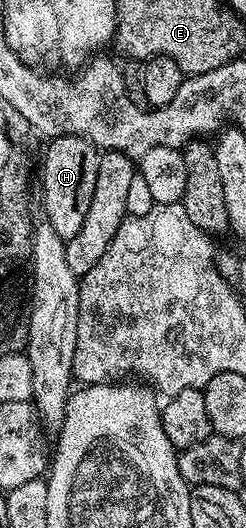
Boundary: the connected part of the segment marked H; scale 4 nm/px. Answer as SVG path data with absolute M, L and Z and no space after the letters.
M73 134L53 138L47 145L44 150L44 163L40 166L40 184L44 196L42 218L66 243L78 236L78 231L86 220L86 212L90 212L90 199L94 196L94 183L98 180L101 151L97 150L90 140Z

